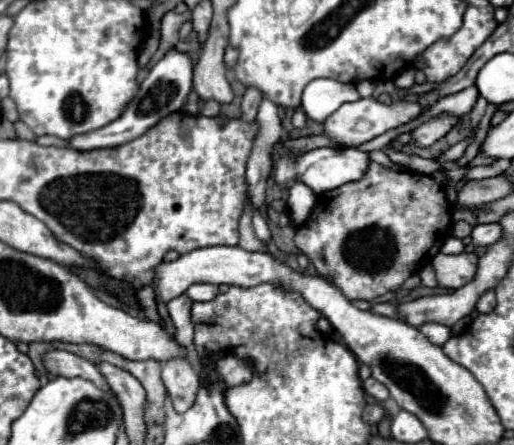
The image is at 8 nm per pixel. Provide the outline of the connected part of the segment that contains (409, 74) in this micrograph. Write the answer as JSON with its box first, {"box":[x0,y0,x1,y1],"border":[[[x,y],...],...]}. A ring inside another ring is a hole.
{"box":[394,67,416,89],"border":[[[410,67],[410,69],[404,69],[400,75],[394,77],[394,85],[400,87],[400,89],[410,89],[410,87],[416,83],[416,81],[414,81],[414,73],[416,73],[416,71],[414,71],[412,67]]]}

